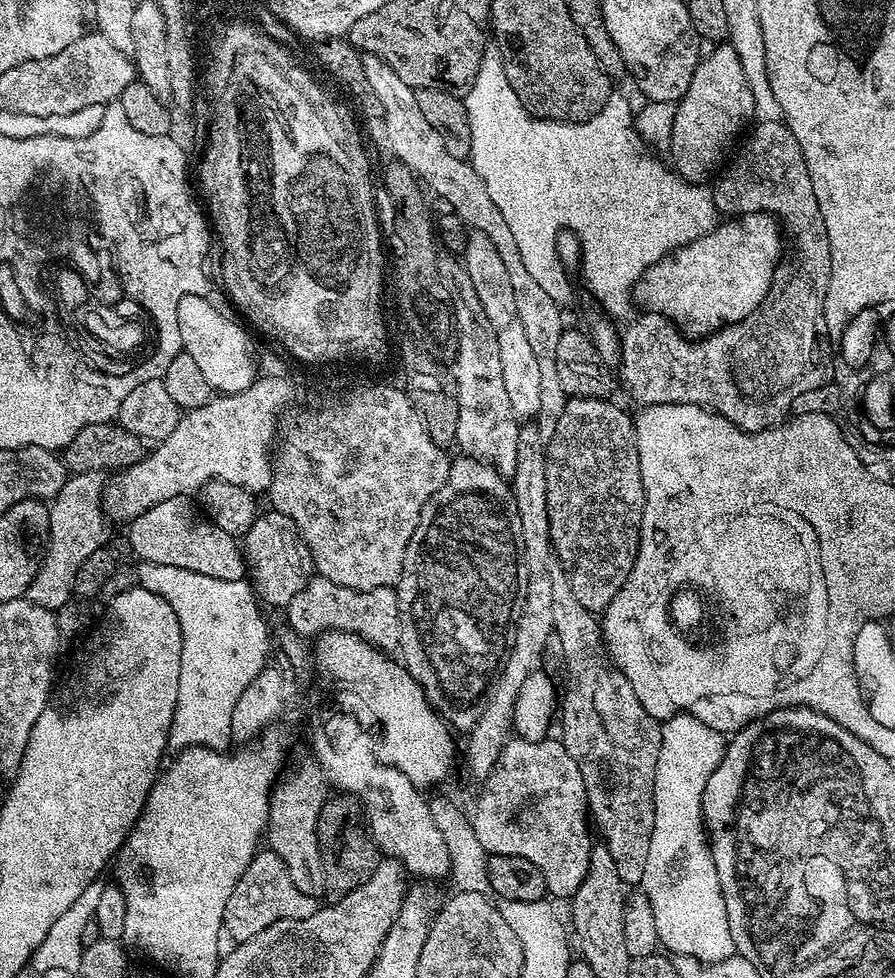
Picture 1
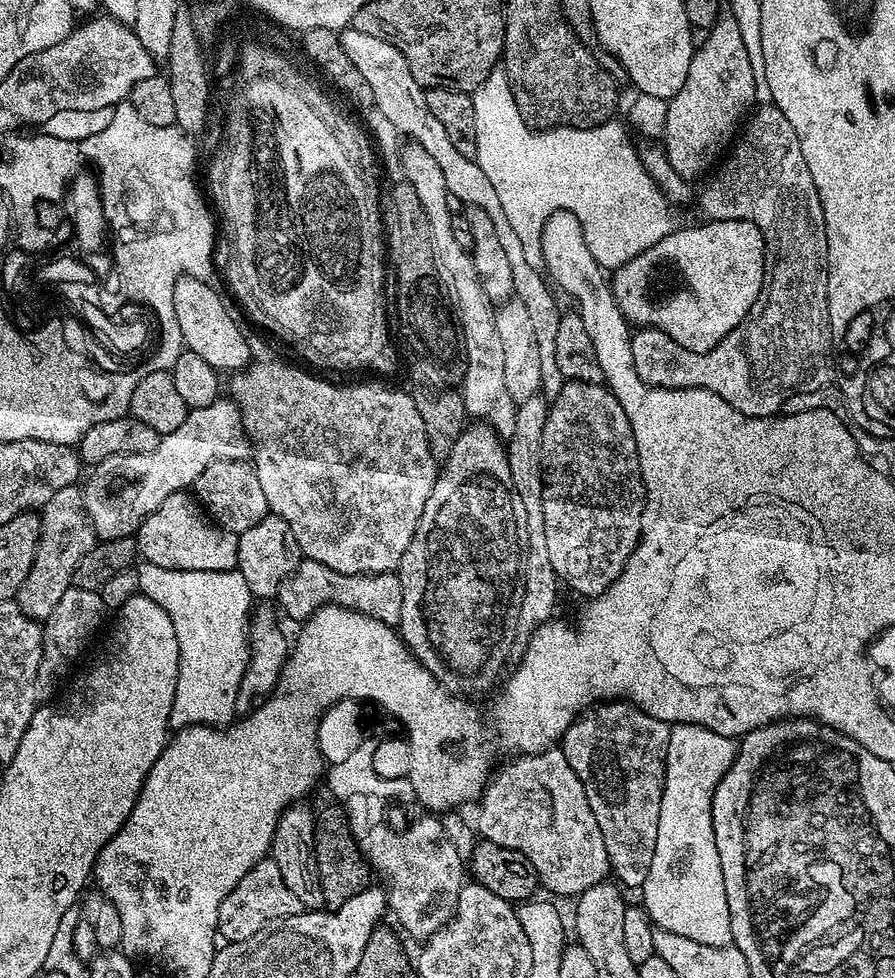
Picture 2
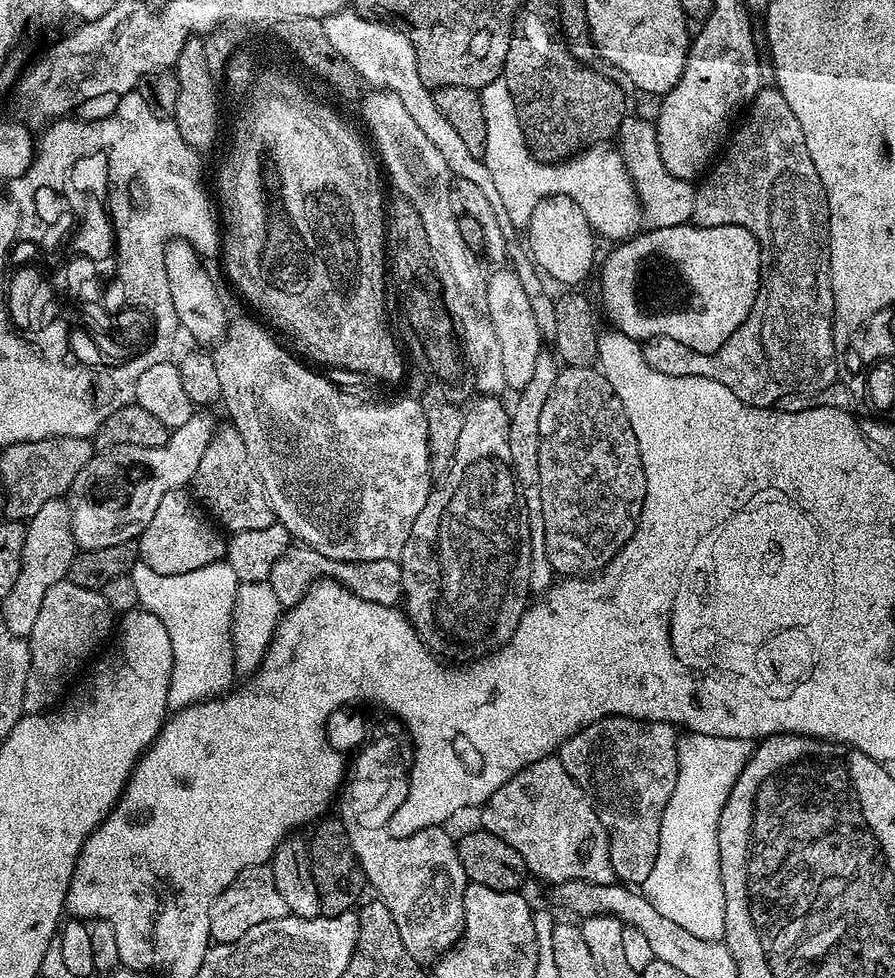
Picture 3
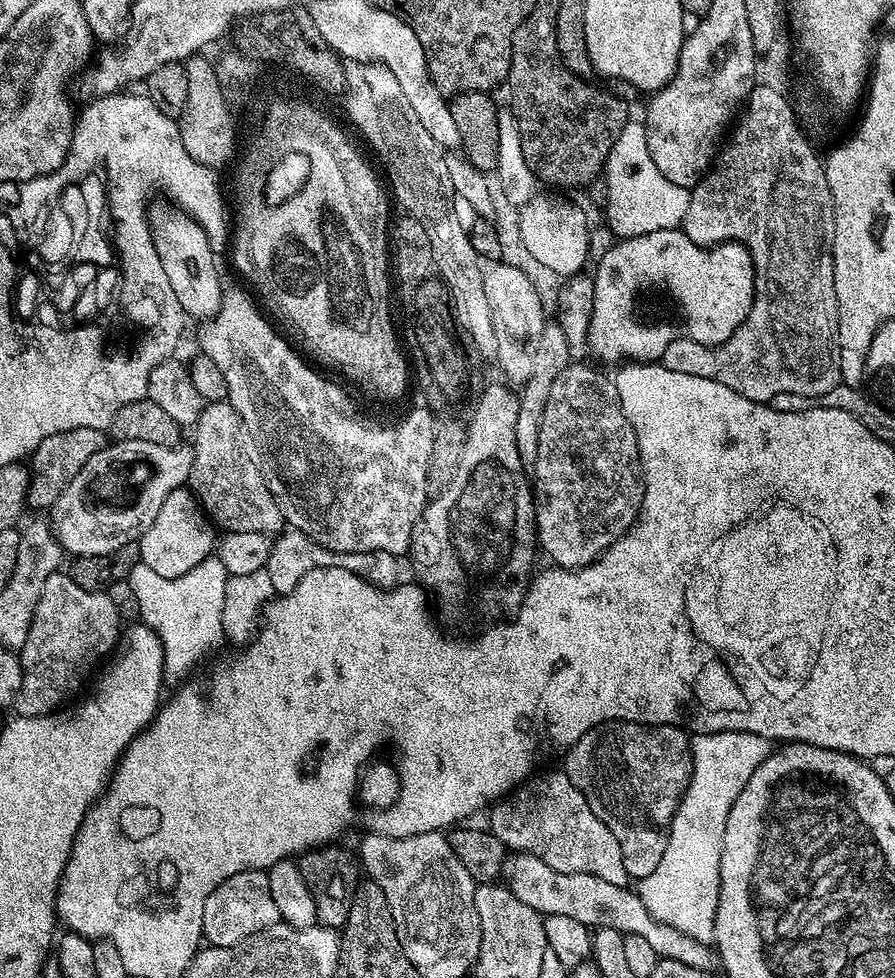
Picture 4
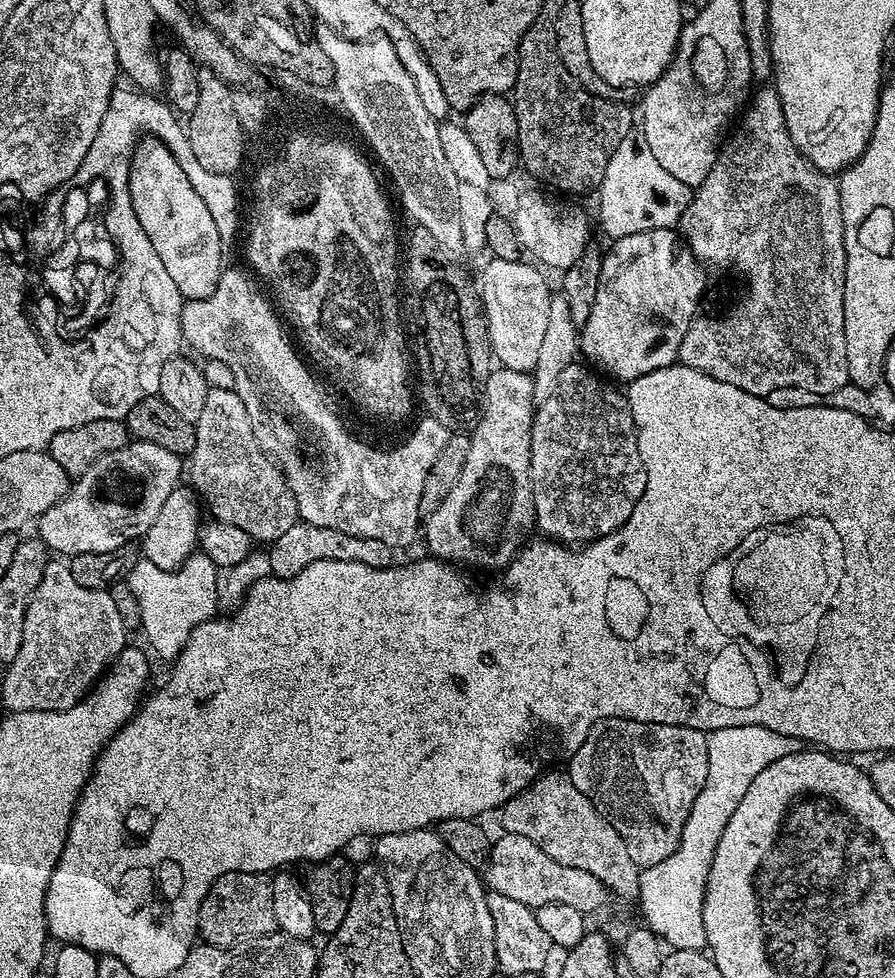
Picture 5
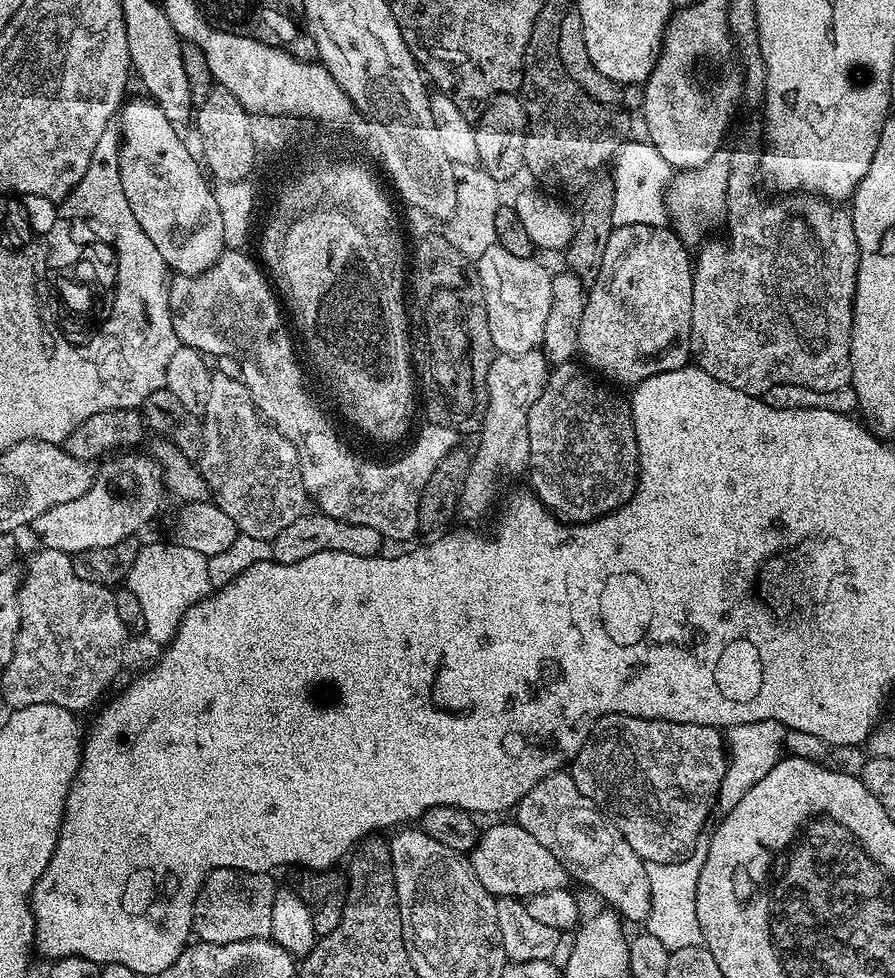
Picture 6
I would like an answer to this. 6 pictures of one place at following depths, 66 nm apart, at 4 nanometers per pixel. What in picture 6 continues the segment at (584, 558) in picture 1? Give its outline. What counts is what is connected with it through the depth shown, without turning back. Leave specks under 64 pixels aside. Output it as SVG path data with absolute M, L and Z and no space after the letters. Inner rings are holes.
M569 362L555 365L549 371L542 394L538 394L538 402L534 402L530 410L530 458L526 469L526 476L532 479L530 488L534 495L552 515L573 526L588 524L599 516L623 508L636 491L638 475L638 446L629 401L625 397L623 400L615 396L611 387L605 386L595 375L589 374L577 364Z

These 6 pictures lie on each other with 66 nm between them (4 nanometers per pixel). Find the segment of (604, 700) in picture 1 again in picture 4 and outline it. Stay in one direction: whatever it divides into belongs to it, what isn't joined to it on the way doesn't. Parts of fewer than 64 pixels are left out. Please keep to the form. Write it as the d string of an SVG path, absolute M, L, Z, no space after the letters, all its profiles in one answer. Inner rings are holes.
M610 720L582 734L582 738L567 749L564 758L562 770L570 782L578 786L590 810L594 810L594 814L598 814L598 818L610 826L614 838L618 838L626 874L636 882L644 880L646 874L654 874L654 866L658 866L662 850L666 850L672 819L692 777L689 733L672 724L631 724L625 720Z

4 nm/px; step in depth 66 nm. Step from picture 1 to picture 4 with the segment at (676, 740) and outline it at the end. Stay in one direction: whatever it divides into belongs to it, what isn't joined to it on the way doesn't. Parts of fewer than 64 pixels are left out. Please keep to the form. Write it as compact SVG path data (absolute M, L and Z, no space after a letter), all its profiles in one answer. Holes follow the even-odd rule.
M702 732L691 737L690 747L692 777L672 819L666 850L662 850L662 858L658 866L654 866L654 874L646 874L646 878L639 881L638 891L646 910L650 910L655 920L674 926L674 930L682 930L682 934L688 934L698 942L711 945L714 941L714 918L718 910L720 859L724 849L726 818L730 818L730 806L734 806L738 794L742 794L742 786L746 786L746 782L750 782L750 774L754 774L754 770L766 762L774 750L774 744L749 732Z

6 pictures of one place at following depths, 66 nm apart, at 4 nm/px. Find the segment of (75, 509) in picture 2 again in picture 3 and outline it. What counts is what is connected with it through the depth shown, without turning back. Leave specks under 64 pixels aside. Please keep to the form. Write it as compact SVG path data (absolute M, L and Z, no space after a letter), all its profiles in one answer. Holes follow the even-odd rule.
M67 499L51 500L34 514L26 524L26 546L22 550L22 566L18 582L2 601L4 616L2 622L14 635L27 638L38 622L38 610L42 610L42 600L50 586L62 582L70 570L77 554L76 539L72 533L72 519Z

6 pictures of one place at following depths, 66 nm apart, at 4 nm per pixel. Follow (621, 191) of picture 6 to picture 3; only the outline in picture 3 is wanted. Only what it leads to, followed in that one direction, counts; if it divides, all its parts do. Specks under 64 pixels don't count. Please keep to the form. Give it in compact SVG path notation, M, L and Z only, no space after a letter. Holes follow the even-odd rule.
M625 115L618 133L620 157L632 179L636 197L640 200L642 220L648 228L678 226L691 221L694 214L696 188L693 181L674 178L670 170L662 163L662 154L658 154L658 136L655 123L640 116Z

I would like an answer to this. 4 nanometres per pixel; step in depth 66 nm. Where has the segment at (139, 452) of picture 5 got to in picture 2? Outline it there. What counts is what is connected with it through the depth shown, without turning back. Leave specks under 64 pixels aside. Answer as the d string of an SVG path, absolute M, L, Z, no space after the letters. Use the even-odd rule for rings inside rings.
M219 398L212 405L204 406L202 409L191 409L182 426L163 437L160 445L154 450L146 454L114 454L102 462L91 465L89 472L92 473L89 474L88 481L87 476L83 481L82 491L84 509L89 522L92 523L92 529L100 540L132 536L138 532L140 524L147 516L154 514L170 494L174 494L178 489L191 489L198 474L202 474L206 466L210 466L216 460L244 460L249 452L250 445L240 421L240 410L231 399Z

